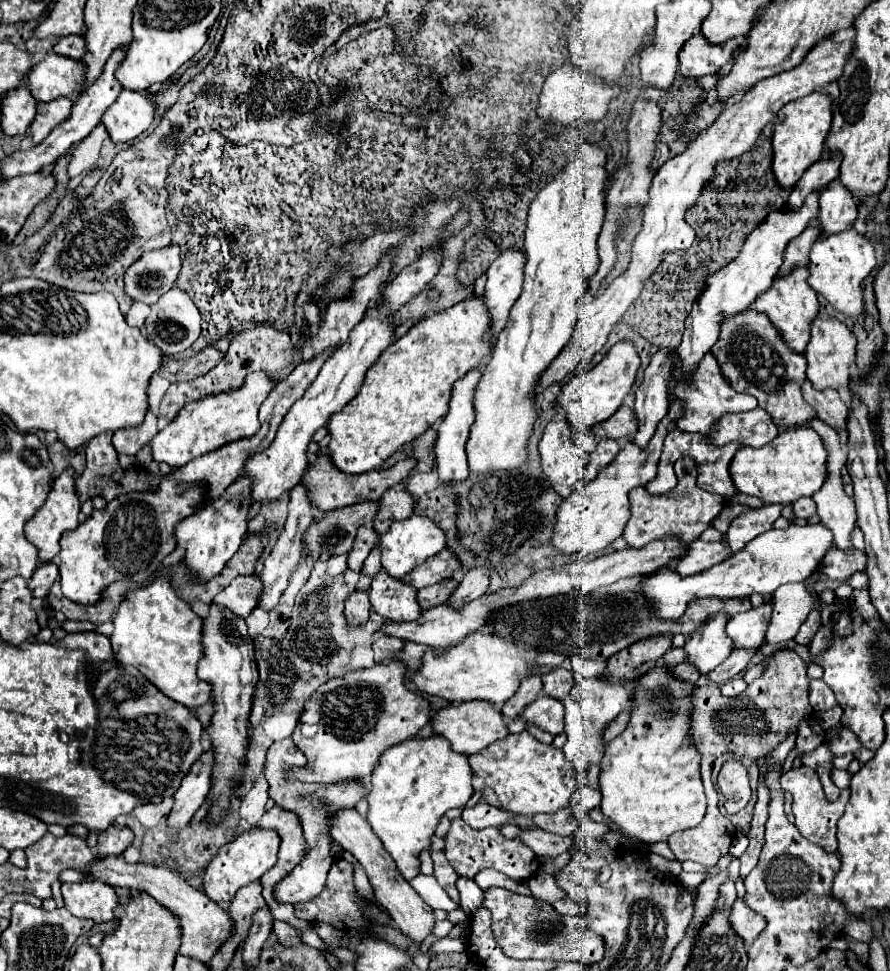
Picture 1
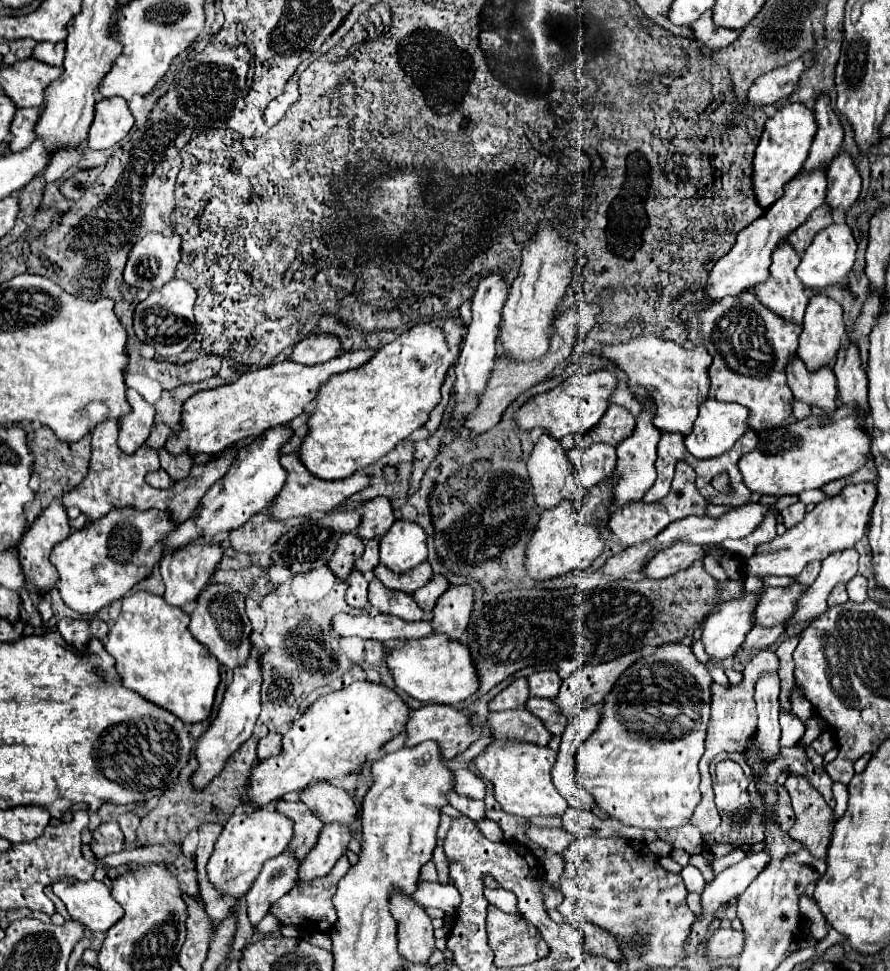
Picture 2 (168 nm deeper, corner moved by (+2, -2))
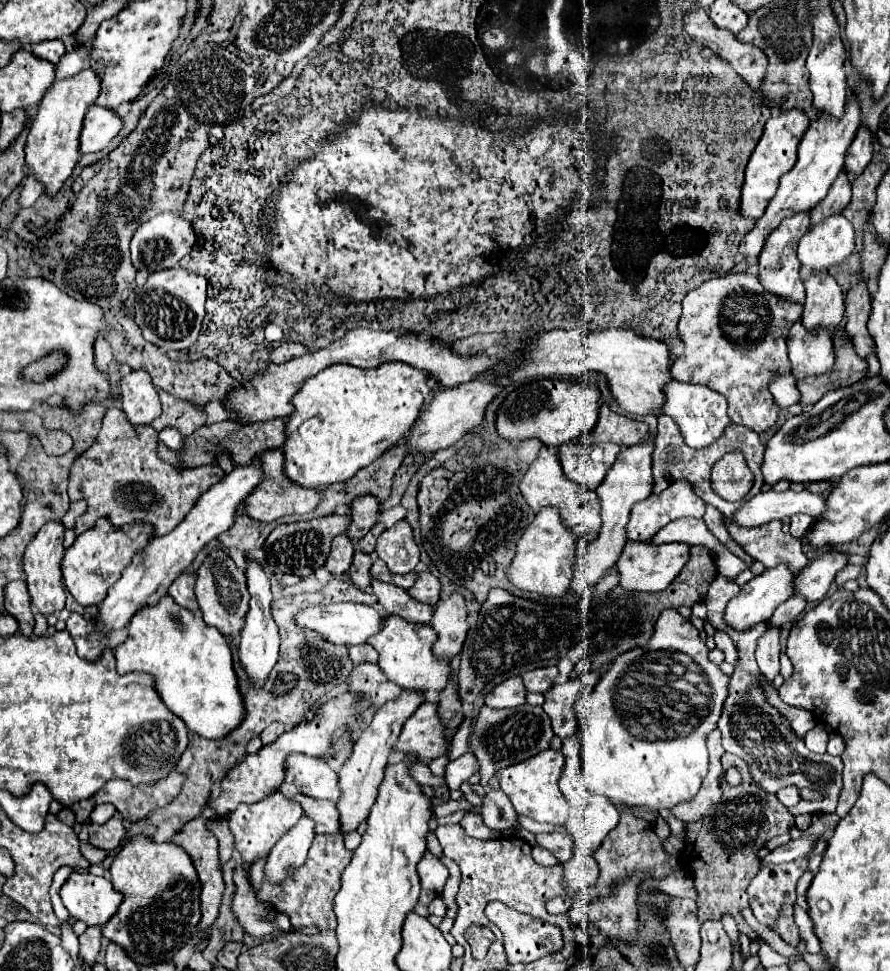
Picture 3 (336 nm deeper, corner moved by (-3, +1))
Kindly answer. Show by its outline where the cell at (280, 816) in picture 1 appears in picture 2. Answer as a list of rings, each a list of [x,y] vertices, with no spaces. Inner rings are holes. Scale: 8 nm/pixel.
[[[279,799],[275,803],[275,811],[287,815],[287,819],[293,821],[293,839],[287,849],[291,851],[295,861],[301,861],[307,855],[307,851],[315,845],[315,839],[325,823],[301,801],[287,803]]]

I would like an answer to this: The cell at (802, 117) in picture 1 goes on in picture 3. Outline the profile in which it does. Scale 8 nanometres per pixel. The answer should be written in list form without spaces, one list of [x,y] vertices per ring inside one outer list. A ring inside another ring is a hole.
[[[786,110],[778,116],[772,116],[766,122],[764,134],[746,164],[746,178],[744,178],[742,194],[740,194],[740,216],[758,220],[764,214],[768,200],[776,194],[780,176],[790,172],[792,166],[796,164],[796,150],[798,150],[798,144],[800,144],[808,124],[810,124],[810,120],[800,110]]]

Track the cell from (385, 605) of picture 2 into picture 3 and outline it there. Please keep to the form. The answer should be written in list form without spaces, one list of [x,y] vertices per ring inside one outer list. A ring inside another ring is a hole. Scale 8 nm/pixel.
[[[372,580],[372,588],[378,598],[378,604],[388,614],[396,614],[408,622],[418,622],[418,624],[428,624],[432,620],[434,608],[430,604],[412,600],[412,596],[408,596],[404,588],[382,582],[382,580]]]

